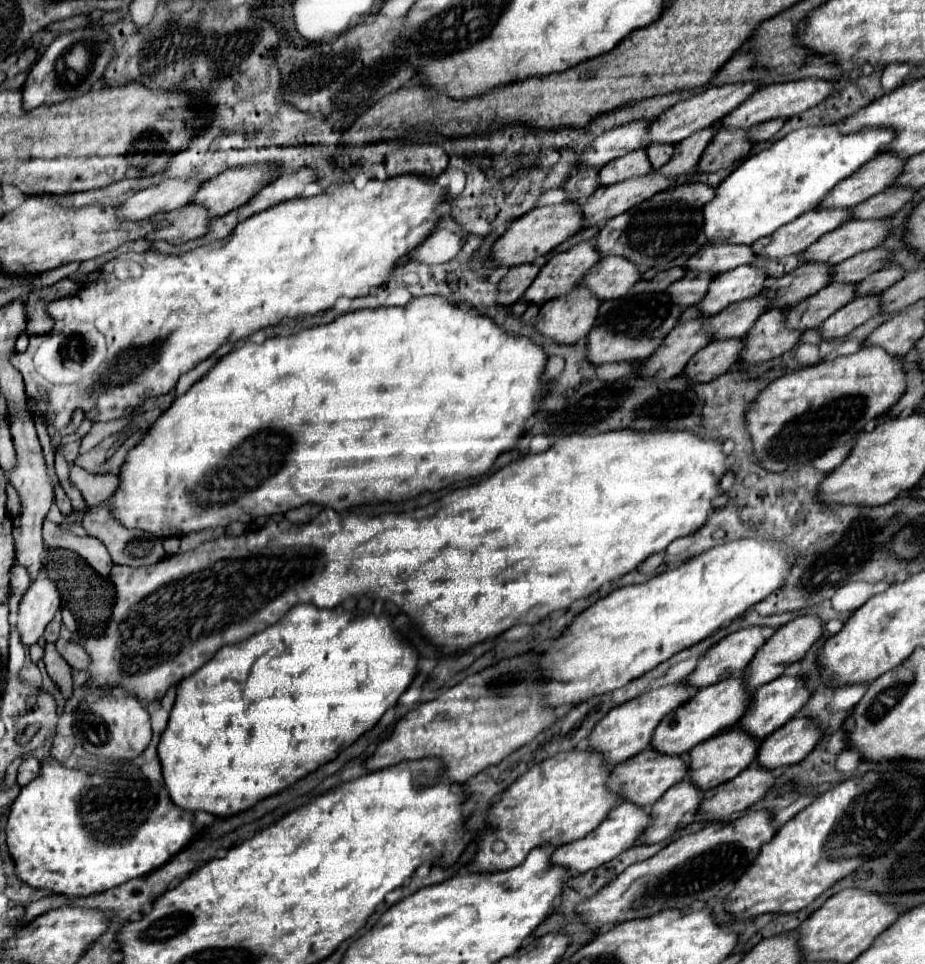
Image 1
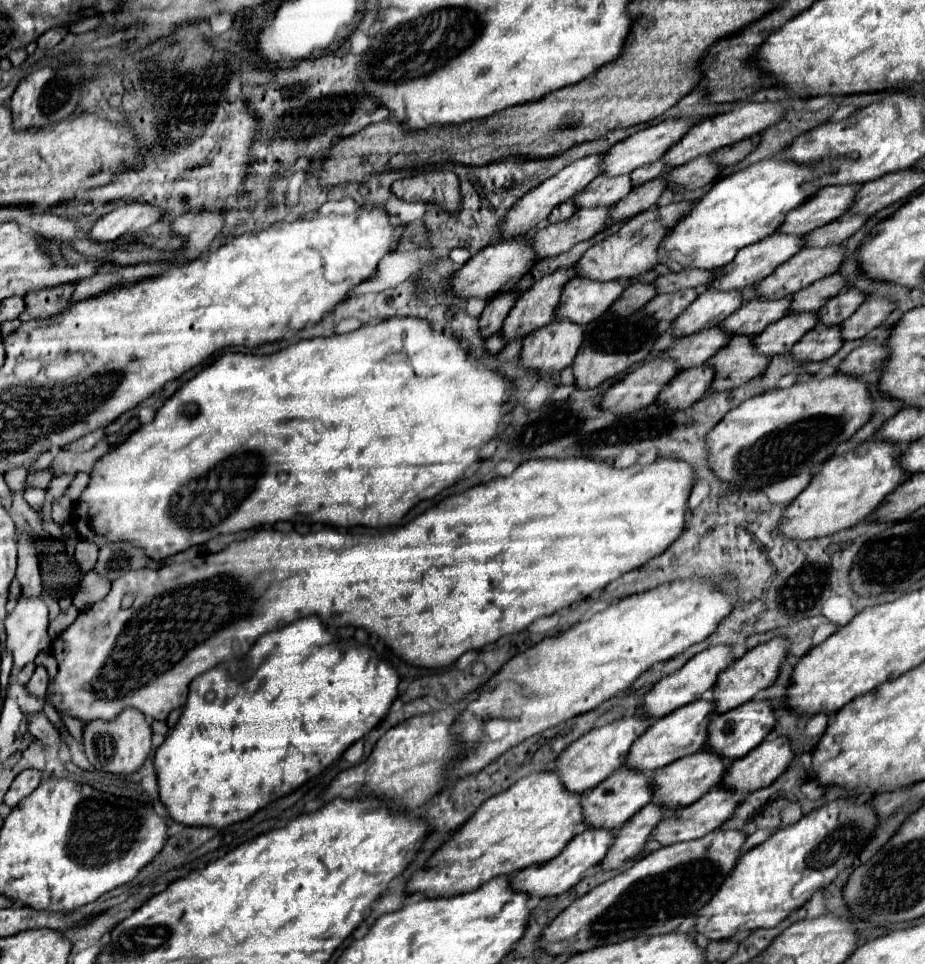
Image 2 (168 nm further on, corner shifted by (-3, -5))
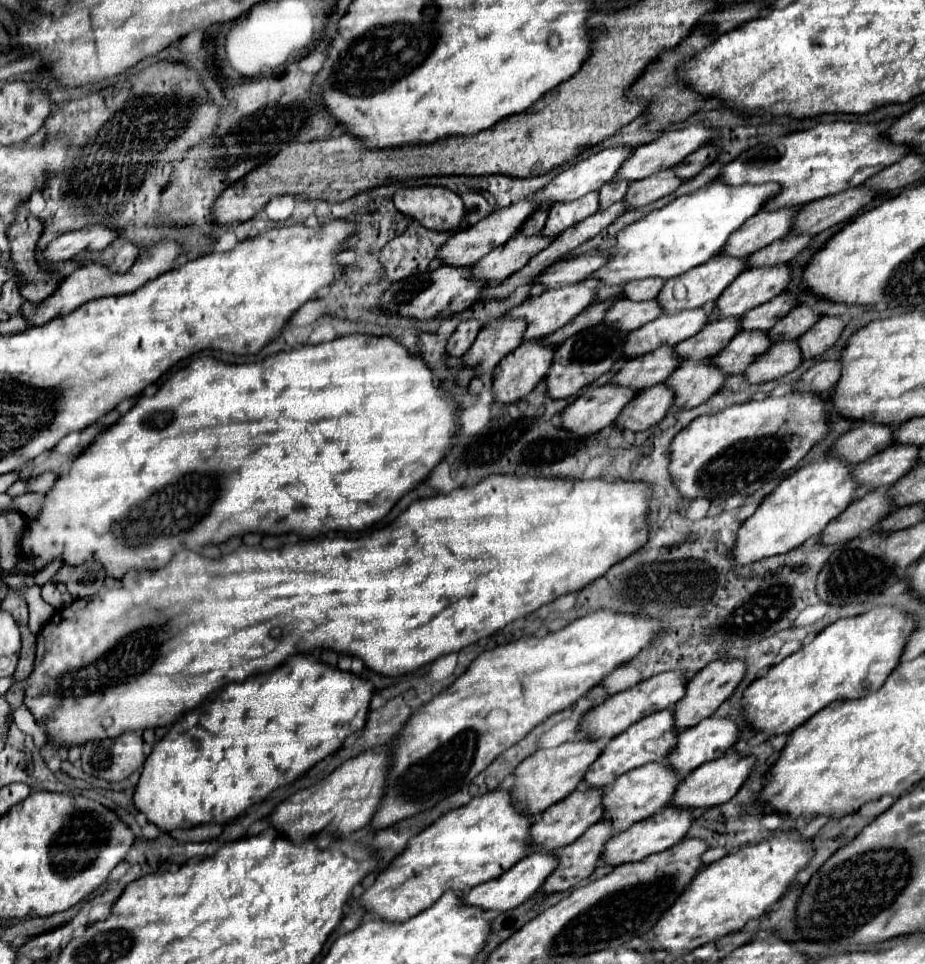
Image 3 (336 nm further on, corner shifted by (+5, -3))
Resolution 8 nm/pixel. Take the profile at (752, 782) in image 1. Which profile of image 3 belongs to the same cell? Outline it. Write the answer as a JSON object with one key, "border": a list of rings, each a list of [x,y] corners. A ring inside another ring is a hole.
{"border":[[[669,806],[665,810],[657,810],[657,814],[651,814],[647,820],[633,824],[629,830],[621,832],[619,836],[613,836],[609,840],[609,846],[605,846],[605,854],[601,854],[601,862],[609,864],[609,866],[621,866],[625,862],[635,862],[635,860],[647,858],[649,854],[661,852],[661,850],[677,844],[679,840],[683,840],[683,836],[687,834],[691,824],[693,824],[691,810],[677,810],[677,808],[669,808]]]}

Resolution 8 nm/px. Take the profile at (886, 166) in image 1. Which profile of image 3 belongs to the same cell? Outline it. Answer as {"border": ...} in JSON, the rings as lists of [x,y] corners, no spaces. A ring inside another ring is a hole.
{"border":[[[781,208],[775,212],[761,210],[759,214],[749,218],[749,222],[745,222],[745,226],[741,226],[741,230],[737,230],[737,234],[729,238],[729,242],[725,242],[725,250],[721,250],[721,254],[745,258],[769,246],[771,242],[785,238],[787,232],[791,230],[795,212],[797,208]]]}

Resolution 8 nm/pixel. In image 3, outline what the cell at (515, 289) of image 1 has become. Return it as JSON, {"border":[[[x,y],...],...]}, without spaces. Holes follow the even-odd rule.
{"border":[[[473,318],[459,322],[453,336],[447,340],[447,346],[445,346],[447,356],[453,356],[453,358],[463,356],[471,348],[471,344],[475,342],[479,330],[481,330],[481,324],[477,320],[473,320]]]}

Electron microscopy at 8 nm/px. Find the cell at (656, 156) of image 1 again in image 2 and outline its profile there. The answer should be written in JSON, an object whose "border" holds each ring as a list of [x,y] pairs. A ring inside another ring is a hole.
{"border":[[[655,160],[653,164],[645,164],[637,170],[631,172],[631,180],[633,180],[633,186],[637,184],[643,184],[643,182],[649,182],[653,178],[657,178],[661,172],[665,170],[665,162],[663,160]]]}

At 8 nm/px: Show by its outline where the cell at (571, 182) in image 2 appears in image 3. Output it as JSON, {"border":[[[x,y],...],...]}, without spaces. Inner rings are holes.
{"border":[[[533,196],[521,200],[517,206],[509,206],[503,208],[499,212],[493,212],[489,218],[483,218],[481,222],[467,226],[461,232],[455,232],[449,242],[445,242],[445,246],[441,246],[441,250],[437,252],[437,258],[445,264],[445,266],[473,266],[475,262],[479,262],[485,254],[489,254],[493,248],[505,244],[511,236],[515,236],[521,230],[521,224],[535,212],[533,206]]]}

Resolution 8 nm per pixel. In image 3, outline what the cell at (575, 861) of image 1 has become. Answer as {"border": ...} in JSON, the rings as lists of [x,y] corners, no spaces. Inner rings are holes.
{"border":[[[535,850],[529,856],[525,856],[521,862],[517,862],[515,866],[511,866],[499,878],[483,882],[483,884],[467,890],[461,896],[461,902],[467,904],[467,906],[479,906],[483,910],[501,910],[501,912],[503,910],[511,910],[511,908],[523,904],[527,898],[531,898],[541,888],[541,884],[545,882],[545,878],[555,870],[555,866],[557,866],[557,858],[553,856],[553,852]]]}

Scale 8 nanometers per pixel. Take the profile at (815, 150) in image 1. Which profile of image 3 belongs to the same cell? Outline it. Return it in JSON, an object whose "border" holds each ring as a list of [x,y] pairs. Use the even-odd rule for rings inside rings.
{"border":[[[715,180],[697,190],[695,194],[681,196],[671,204],[649,212],[647,216],[619,230],[613,238],[605,240],[599,250],[617,250],[617,254],[613,254],[613,258],[609,258],[609,262],[591,278],[607,286],[617,286],[641,278],[669,280],[673,276],[679,276],[717,256],[727,238],[747,218],[757,214],[763,204],[777,192],[779,184],[743,184],[735,188]]]}

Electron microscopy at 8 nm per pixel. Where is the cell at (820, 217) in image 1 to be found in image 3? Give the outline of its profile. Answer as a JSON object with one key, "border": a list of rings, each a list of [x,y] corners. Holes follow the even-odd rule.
{"border":[[[717,256],[709,262],[695,266],[693,270],[687,270],[685,274],[677,278],[669,278],[661,292],[657,294],[657,302],[661,302],[663,314],[675,314],[677,310],[689,310],[689,308],[701,308],[705,304],[715,302],[721,292],[745,270],[745,258],[731,258],[731,256]]]}

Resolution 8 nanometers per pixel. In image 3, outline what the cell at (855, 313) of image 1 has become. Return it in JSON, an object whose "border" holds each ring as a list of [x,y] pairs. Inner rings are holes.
{"border":[[[795,340],[775,342],[745,370],[747,384],[763,384],[793,372],[801,364],[801,350]]]}

